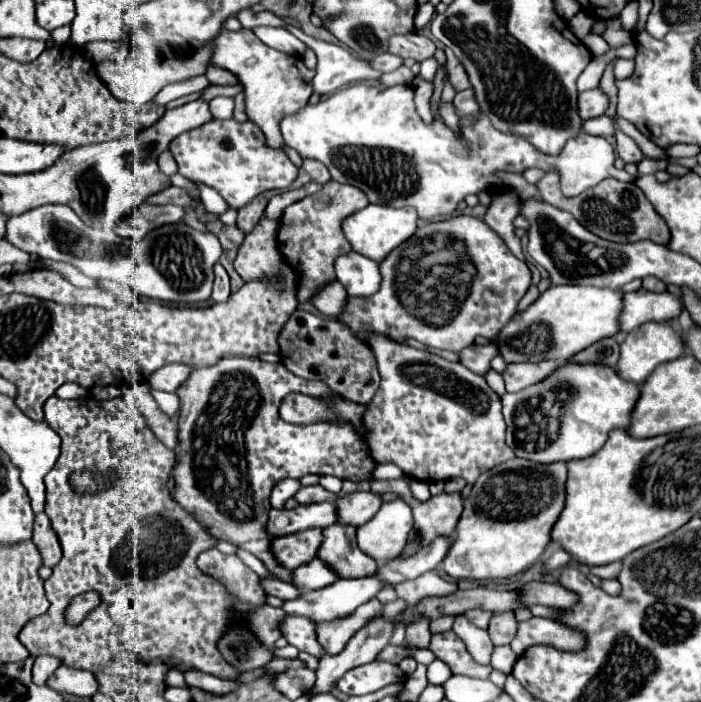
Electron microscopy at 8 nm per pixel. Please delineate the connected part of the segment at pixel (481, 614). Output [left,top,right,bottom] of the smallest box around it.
[465,610,491,630]

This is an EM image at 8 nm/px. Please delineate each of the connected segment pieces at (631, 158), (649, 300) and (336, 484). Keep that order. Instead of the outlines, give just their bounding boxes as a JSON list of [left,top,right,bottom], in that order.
[[615,132,643,164],[621,290,683,332],[319,475,343,494]]

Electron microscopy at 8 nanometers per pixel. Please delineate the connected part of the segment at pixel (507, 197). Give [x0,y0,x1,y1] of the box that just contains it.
[485,194,527,262]

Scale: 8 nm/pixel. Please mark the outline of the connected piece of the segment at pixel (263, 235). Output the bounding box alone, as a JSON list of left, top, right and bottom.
[235,216,281,282]

